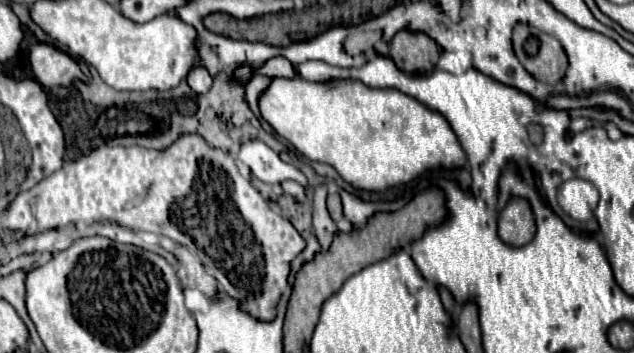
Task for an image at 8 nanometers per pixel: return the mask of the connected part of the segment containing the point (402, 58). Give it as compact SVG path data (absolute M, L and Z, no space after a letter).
M400 31L390 43L390 59L404 73L430 71L438 61L438 45L424 33Z

